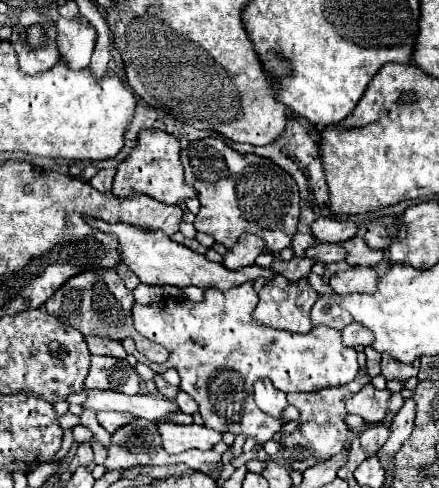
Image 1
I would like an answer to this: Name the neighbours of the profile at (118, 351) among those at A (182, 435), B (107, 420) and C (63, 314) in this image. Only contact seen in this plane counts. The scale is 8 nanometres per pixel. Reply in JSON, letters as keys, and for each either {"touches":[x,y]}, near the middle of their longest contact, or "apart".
{"A":"apart","B":"apart","C":{"touches":[104,337]}}

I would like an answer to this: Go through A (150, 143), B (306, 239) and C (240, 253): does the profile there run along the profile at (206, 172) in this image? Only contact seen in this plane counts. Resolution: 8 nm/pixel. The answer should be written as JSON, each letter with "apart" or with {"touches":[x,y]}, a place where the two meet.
{"A":{"touches":[184,174]},"B":{"touches":[293,237]},"C":{"touches":[252,233]}}

